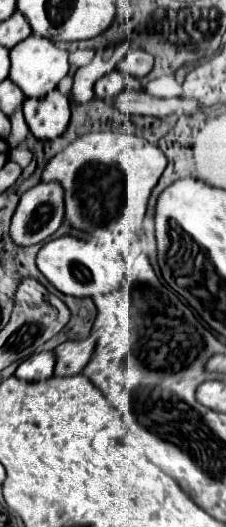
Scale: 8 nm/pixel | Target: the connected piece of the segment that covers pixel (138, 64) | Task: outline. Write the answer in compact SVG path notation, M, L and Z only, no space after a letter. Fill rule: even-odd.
M133 49L127 53L125 59L121 59L117 63L117 69L121 73L133 75L133 77L145 77L153 67L153 57L149 57L149 53L145 53L143 49Z

